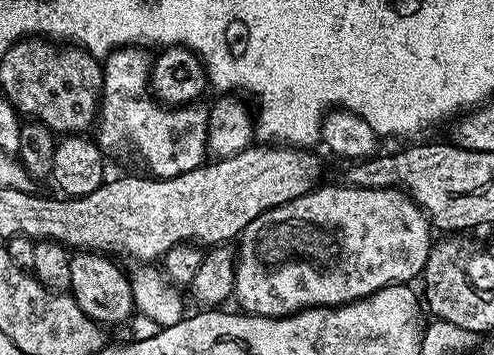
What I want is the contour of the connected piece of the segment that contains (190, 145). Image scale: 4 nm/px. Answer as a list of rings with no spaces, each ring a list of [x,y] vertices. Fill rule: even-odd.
[[[135,45],[133,47],[119,47],[117,51],[110,52],[109,55],[105,56],[104,62],[102,63],[102,102],[100,104],[100,110],[98,118],[96,120],[96,142],[99,147],[102,148],[103,152],[110,153],[115,151],[118,155],[126,155],[129,151],[135,151],[136,154],[142,158],[142,163],[147,167],[151,176],[160,179],[171,179],[172,177],[180,177],[184,173],[188,173],[192,169],[201,167],[203,163],[207,162],[208,150],[207,143],[208,139],[208,123],[209,123],[209,110],[201,102],[195,101],[187,103],[180,107],[172,107],[169,105],[163,105],[158,102],[157,99],[151,97],[148,92],[150,91],[150,70],[152,68],[152,55],[149,55],[149,50],[143,49],[141,46]]]

